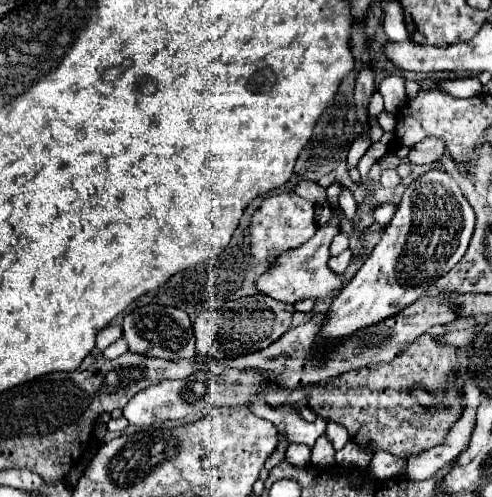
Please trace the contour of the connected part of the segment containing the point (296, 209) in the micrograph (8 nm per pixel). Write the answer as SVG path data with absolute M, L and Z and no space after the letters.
M282 192L276 196L264 198L262 206L256 208L252 222L248 226L250 254L252 254L254 262L264 264L268 268L278 260L278 256L282 252L288 252L292 248L306 244L318 228L318 224L314 220L314 208L316 206L310 200L304 200L304 198L296 196L294 192Z

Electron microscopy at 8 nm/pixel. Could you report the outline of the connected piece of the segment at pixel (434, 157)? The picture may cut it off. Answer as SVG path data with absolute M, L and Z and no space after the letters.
M424 138L416 146L410 148L408 160L412 164L432 164L438 162L446 152L446 146L440 138Z

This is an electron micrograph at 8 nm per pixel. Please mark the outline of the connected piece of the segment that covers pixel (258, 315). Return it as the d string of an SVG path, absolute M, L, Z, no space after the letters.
M266 294L240 298L228 302L218 310L204 310L192 324L196 336L196 352L200 358L228 360L228 358L238 358L242 354L250 354L254 350L268 348L290 328L292 314L294 306L278 302Z

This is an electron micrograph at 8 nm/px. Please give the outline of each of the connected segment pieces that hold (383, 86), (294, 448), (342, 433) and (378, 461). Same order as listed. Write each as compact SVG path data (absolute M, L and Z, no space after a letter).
M390 74L380 82L378 92L384 98L384 108L396 114L406 104L406 78L400 74Z
M290 444L286 452L286 462L290 462L294 468L308 468L310 466L310 448L302 444Z
M328 422L324 434L326 434L326 438L332 442L334 450L342 450L342 448L346 446L346 442L348 442L348 432L346 432L346 428L344 428L344 426L338 426L336 422Z
M378 452L372 462L370 462L370 474L376 480L388 480L388 478L398 478L404 474L406 468L406 459L397 459L392 454Z

